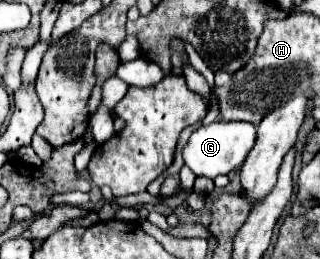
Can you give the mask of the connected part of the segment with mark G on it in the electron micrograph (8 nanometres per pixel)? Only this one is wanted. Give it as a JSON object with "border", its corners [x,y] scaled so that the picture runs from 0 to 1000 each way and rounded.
{"border":[[[672,467],[647,490],[622,490],[597,529],[584,568],[572,575],[572,614],[578,637],[591,637],[603,653],[609,676],[641,676],[641,683],[678,683],[678,676],[709,676],[716,660],[741,653],[772,591],[784,583],[784,568],[797,560],[797,529],[803,529],[803,498],[784,475],[759,475],[759,467]]]}

